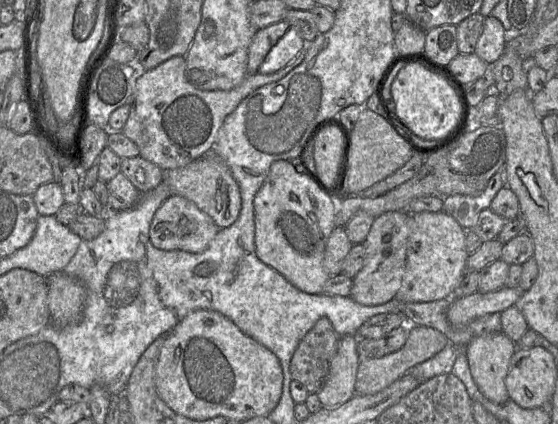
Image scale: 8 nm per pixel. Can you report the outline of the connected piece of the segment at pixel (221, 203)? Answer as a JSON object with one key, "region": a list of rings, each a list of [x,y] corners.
{"region":[[[213,152],[183,167],[163,171],[162,182],[168,185],[172,194],[192,201],[201,211],[208,214],[220,229],[230,227],[240,214],[239,186],[226,163]]]}

